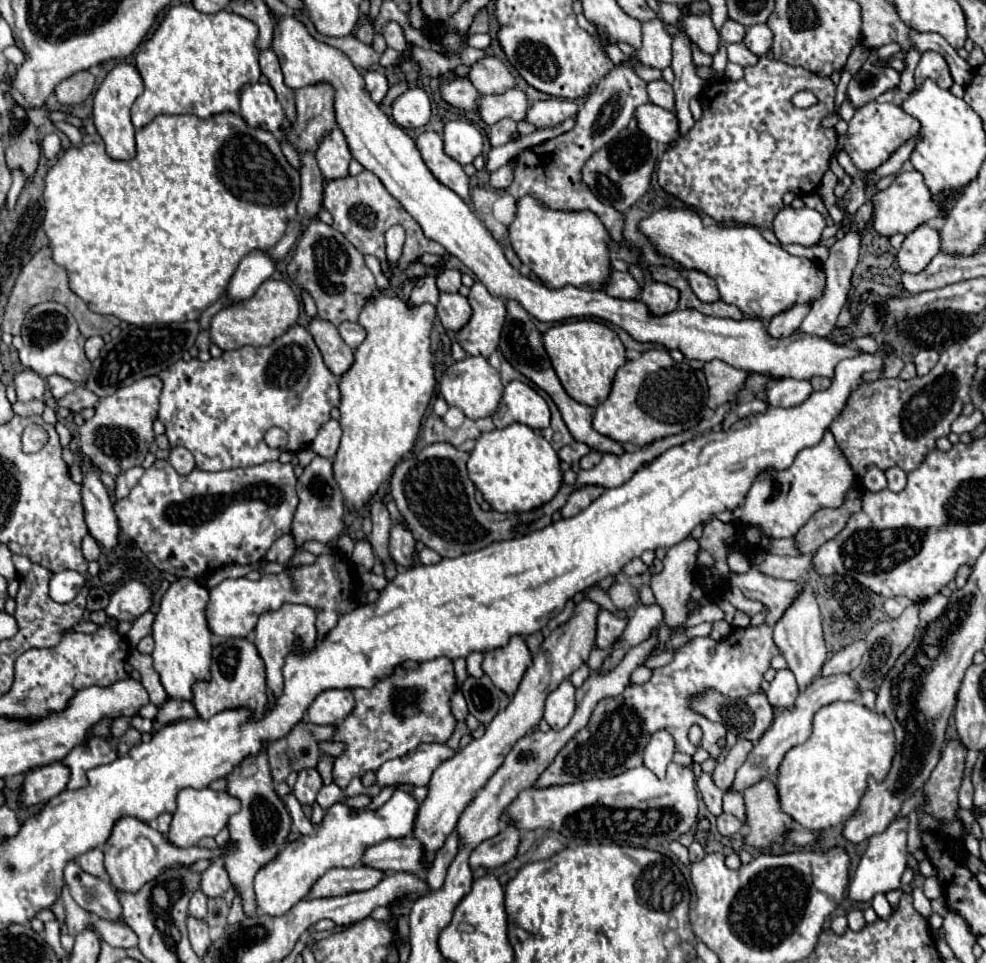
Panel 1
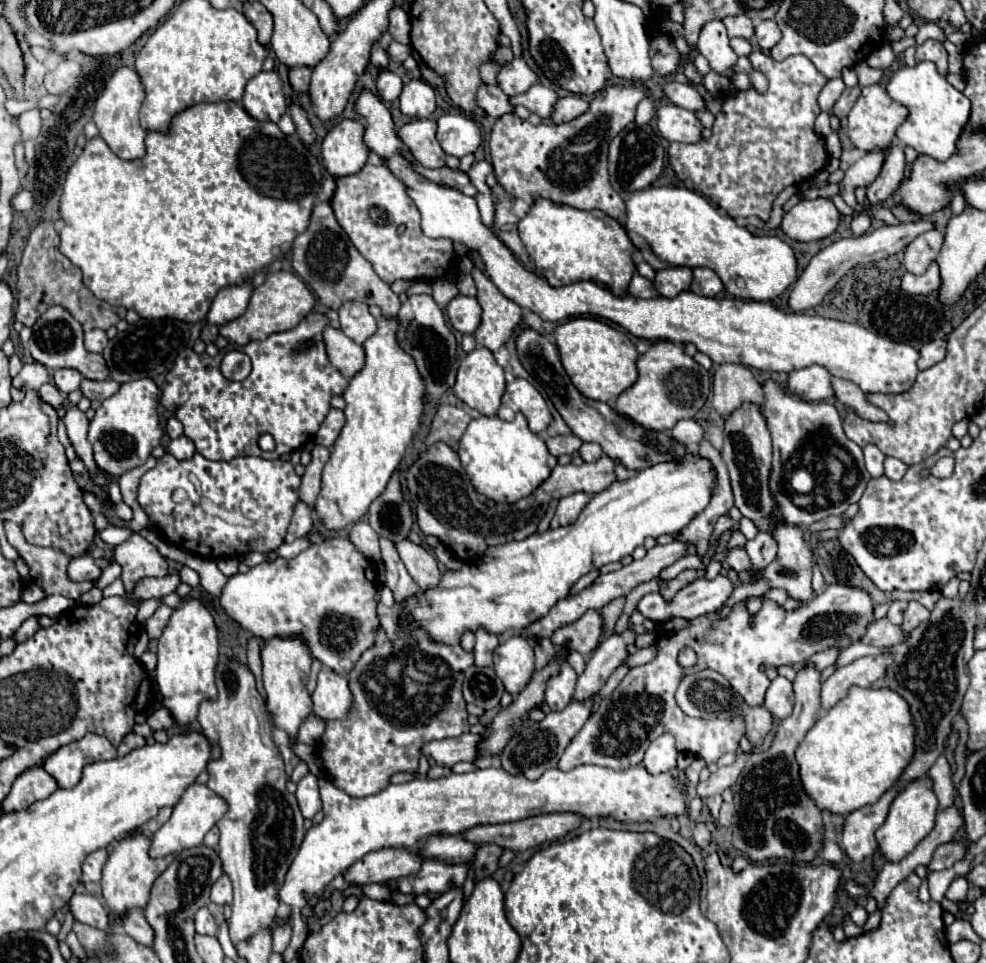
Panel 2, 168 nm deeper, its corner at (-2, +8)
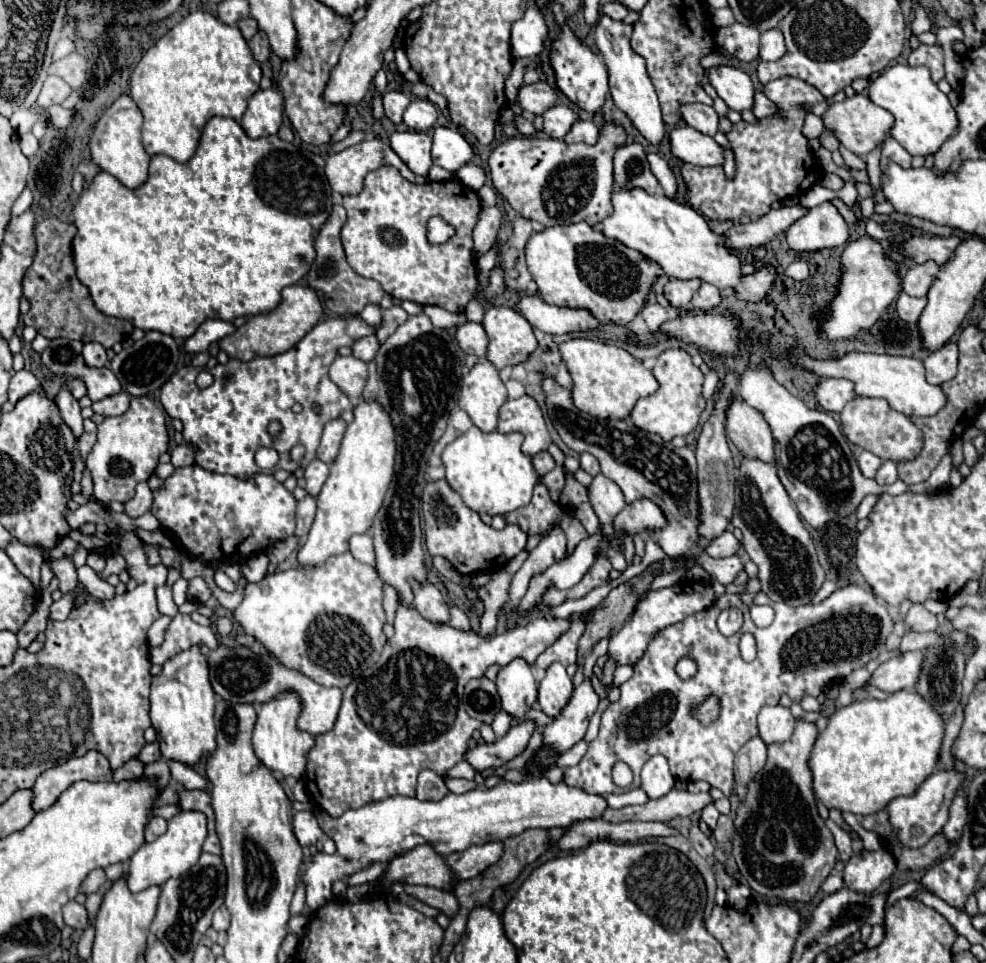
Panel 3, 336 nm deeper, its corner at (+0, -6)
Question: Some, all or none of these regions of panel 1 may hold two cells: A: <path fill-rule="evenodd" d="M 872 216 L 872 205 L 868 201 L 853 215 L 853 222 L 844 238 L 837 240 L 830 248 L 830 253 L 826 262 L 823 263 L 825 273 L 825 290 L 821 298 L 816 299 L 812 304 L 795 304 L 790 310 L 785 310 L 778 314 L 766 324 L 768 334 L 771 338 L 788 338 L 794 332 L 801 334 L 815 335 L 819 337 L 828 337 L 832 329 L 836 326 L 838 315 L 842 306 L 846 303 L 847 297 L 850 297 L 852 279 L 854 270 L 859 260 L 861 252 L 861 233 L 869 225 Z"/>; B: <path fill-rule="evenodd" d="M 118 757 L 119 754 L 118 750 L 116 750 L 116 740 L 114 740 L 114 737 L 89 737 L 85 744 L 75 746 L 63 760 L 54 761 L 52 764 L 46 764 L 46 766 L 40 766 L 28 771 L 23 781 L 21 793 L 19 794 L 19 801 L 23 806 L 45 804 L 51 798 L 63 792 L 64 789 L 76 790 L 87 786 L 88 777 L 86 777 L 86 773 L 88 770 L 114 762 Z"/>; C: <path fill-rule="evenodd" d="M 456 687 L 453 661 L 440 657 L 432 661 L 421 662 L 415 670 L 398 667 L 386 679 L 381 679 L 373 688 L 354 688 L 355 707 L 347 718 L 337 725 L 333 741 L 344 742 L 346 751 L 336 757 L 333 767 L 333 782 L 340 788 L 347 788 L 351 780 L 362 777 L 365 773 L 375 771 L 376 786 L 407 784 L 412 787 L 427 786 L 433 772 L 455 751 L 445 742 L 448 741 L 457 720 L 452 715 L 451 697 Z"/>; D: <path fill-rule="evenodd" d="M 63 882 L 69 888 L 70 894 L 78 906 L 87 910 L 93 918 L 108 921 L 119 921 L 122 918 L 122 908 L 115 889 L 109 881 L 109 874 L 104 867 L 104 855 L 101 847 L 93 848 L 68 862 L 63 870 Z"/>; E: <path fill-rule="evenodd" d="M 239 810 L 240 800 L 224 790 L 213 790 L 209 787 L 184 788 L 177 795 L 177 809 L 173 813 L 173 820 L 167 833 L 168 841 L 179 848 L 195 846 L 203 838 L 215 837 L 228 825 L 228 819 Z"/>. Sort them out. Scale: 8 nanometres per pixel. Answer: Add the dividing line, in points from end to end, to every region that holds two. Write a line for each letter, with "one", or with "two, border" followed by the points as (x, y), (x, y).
A: two, border (811, 304), (807, 314), (797, 327), (797, 331)
B: two, border (62, 760), (69, 770), (67, 788)
C: two, border (444, 743), (422, 742), (404, 755), (387, 759), (374, 770)
D: two, border (74, 861), (85, 872), (108, 881)
E: one

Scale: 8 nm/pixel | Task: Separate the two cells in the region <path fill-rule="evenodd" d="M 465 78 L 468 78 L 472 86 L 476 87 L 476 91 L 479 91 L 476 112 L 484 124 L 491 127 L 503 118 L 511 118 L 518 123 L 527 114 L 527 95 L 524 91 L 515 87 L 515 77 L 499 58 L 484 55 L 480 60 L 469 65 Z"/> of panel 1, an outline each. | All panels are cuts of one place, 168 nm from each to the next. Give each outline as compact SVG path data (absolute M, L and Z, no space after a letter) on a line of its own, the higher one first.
M484 55L469 65L465 78L476 87L479 95L501 94L515 87L515 77L497 57Z
M517 87L501 94L479 95L476 101L476 112L482 122L490 127L503 118L511 118L518 123L527 114L528 99L526 96L526 93Z

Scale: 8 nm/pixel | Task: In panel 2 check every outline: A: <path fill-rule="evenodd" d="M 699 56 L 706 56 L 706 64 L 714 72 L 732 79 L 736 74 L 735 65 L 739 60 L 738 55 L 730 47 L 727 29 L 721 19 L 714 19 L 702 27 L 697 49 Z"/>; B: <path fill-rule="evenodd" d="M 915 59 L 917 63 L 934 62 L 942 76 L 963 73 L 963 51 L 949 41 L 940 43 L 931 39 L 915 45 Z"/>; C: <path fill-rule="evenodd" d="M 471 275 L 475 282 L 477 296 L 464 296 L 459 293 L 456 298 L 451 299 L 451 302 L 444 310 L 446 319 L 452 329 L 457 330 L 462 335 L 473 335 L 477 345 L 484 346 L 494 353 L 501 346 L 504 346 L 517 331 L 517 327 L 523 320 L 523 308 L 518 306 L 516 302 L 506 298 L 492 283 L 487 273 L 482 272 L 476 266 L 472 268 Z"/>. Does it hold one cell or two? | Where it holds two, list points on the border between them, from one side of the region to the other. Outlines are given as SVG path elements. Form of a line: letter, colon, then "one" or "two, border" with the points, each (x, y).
A: one
B: two, border (943, 43), (943, 48), (948, 54), (949, 72)
C: two, border (476, 297), (475, 300), (481, 307), (481, 315), (478, 326), (473, 334)

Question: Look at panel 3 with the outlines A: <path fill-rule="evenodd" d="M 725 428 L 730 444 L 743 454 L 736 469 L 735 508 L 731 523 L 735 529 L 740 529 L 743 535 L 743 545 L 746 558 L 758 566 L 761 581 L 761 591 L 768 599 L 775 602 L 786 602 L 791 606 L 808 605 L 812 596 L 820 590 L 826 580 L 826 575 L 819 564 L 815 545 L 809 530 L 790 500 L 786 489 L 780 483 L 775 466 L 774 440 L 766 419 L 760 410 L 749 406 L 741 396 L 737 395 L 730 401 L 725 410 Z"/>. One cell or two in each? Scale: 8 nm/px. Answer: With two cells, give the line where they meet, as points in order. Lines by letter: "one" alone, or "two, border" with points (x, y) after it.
A: two, border (743, 456), (755, 456), (764, 461), (774, 463)

